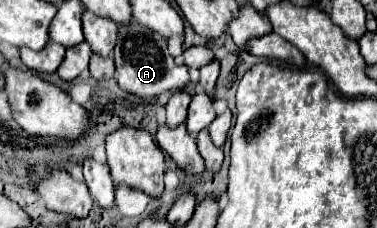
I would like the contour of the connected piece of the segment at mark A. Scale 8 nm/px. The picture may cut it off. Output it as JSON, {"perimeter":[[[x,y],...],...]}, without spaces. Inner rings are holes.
{"perimeter":[[[137,22],[119,28],[115,46],[115,68],[119,88],[139,98],[157,98],[163,92],[183,90],[189,84],[189,68],[175,64],[173,56],[167,50],[167,40]]]}

